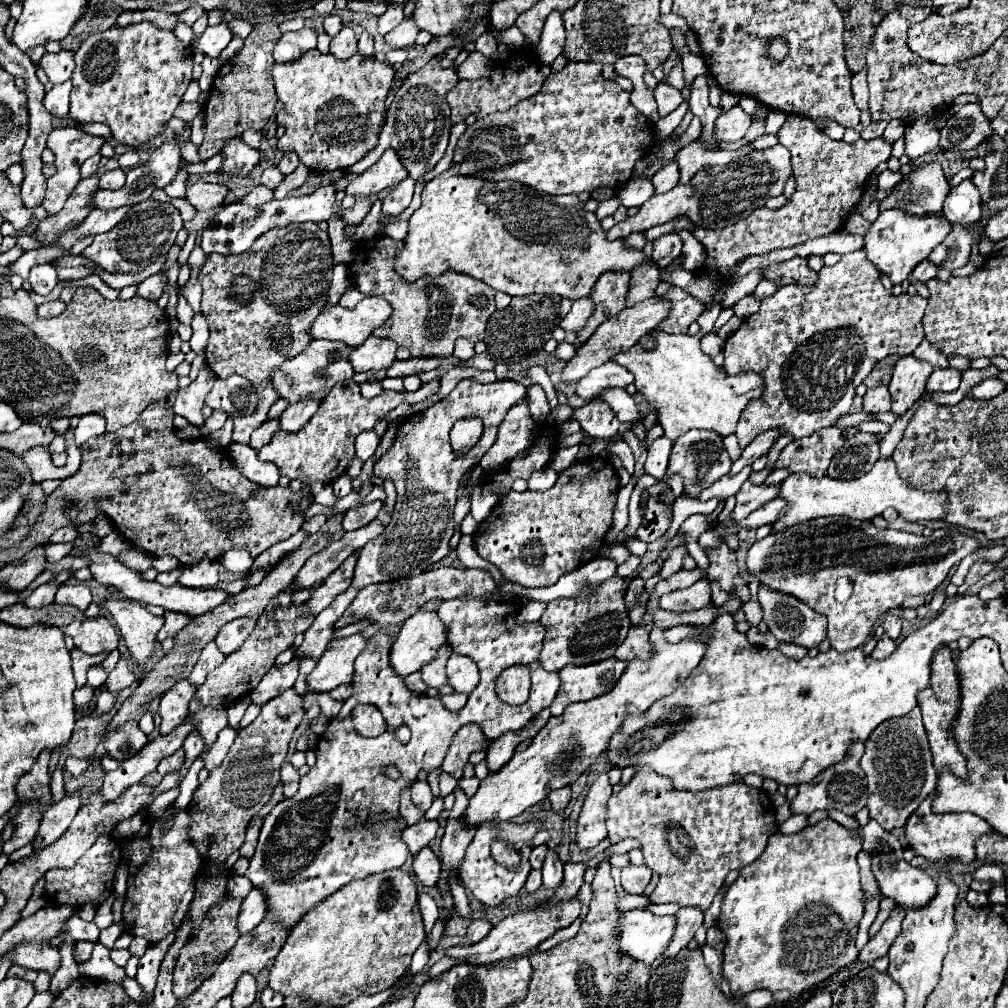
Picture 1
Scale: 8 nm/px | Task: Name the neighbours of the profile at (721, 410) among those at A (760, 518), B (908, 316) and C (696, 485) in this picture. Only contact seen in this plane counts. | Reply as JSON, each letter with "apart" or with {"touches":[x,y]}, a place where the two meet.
{"A":"apart","B":{"touches":[751,399]},"C":{"touches":[702,429]}}

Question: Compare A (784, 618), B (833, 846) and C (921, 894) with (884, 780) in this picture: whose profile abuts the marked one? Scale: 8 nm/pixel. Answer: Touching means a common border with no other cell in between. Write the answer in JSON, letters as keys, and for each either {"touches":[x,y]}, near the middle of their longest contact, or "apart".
{"A":"apart","B":"apart","C":{"touches":[881,825]}}

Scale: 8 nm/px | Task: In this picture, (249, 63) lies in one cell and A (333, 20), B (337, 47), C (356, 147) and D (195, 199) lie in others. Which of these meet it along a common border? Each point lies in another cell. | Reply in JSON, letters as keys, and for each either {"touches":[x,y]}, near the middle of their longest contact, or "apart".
{"A":"apart","B":"apart","C":{"touches":[273,82]},"D":"apart"}

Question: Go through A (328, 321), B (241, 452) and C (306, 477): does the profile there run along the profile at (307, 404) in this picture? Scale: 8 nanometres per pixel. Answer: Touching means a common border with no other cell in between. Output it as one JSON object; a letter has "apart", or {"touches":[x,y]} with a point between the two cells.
{"A":"apart","B":"apart","C":{"touches":[305,423]}}

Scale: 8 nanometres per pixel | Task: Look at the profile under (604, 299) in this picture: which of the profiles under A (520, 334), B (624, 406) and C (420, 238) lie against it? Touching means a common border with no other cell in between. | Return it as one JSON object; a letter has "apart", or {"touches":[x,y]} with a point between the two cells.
{"A":"apart","B":"apart","C":{"touches":[602,274]}}

